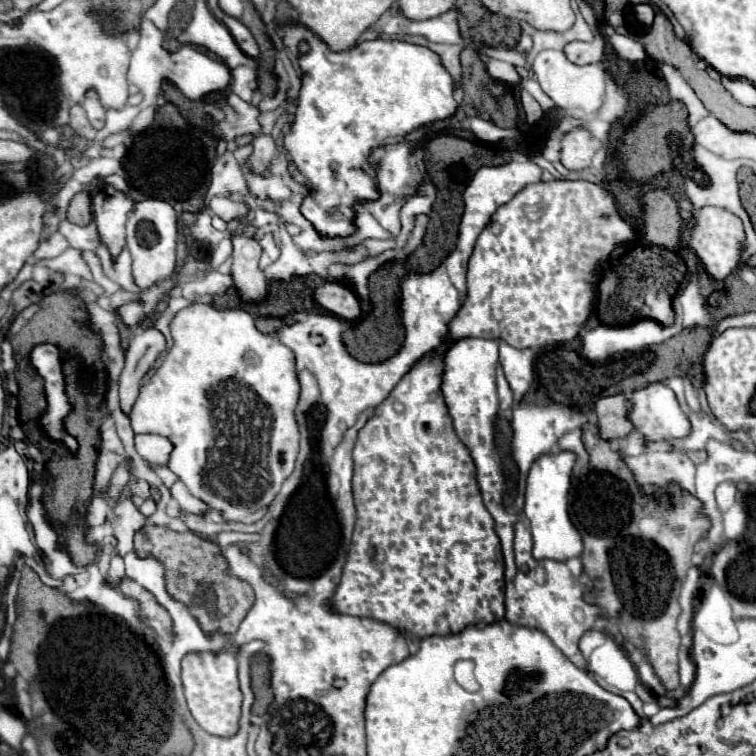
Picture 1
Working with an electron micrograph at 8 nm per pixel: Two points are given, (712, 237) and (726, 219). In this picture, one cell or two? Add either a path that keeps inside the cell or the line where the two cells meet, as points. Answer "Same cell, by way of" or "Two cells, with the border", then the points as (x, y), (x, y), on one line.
Same cell, by way of (720, 230)

